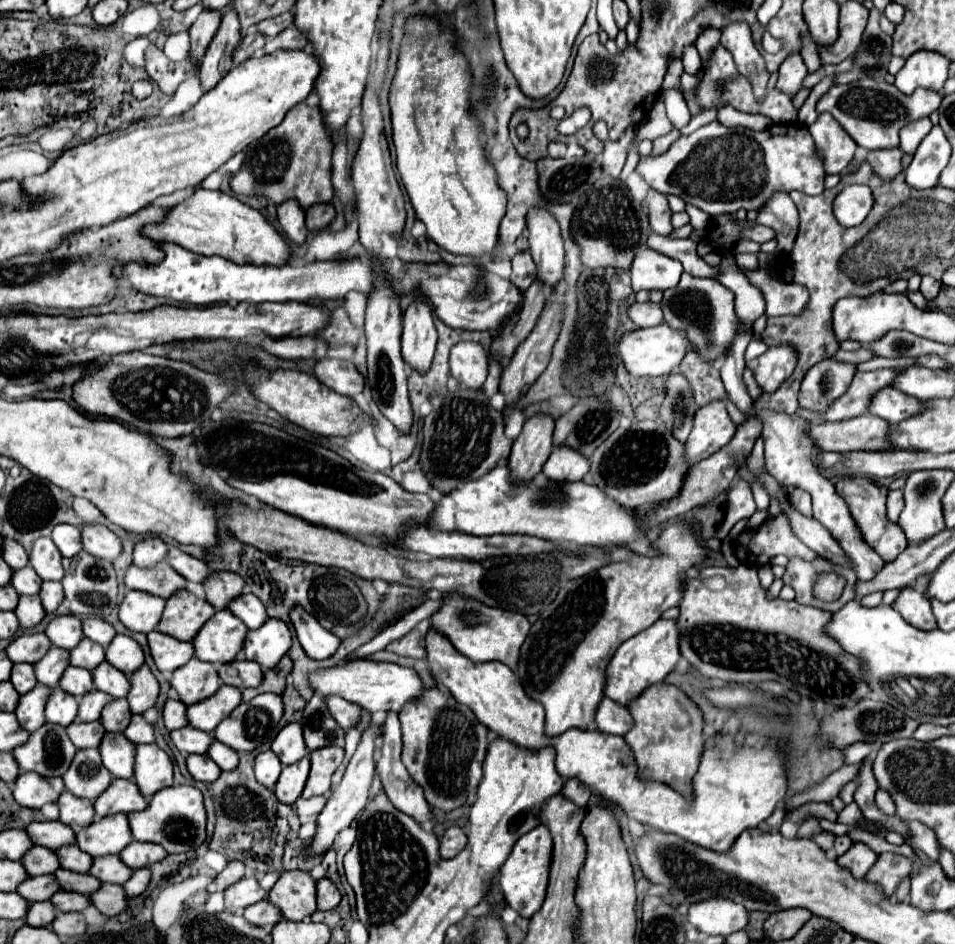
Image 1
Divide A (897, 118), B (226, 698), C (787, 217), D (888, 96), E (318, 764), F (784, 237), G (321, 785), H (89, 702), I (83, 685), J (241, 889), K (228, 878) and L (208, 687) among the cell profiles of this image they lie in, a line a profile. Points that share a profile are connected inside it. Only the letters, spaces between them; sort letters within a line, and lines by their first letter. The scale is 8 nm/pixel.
A D
B
C F
E G
H
I
J
K
L

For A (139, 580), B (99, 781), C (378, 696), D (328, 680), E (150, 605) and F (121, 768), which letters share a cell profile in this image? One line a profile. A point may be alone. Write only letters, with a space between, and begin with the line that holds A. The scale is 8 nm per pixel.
A
B
C D
E
F

